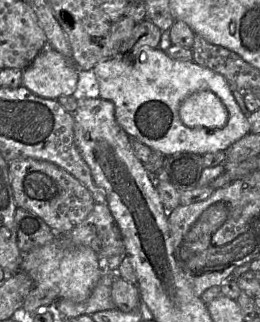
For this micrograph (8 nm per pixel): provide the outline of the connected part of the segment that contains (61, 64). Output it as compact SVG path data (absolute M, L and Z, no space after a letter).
M46 47L23 71L22 86L44 99L72 96L77 89L79 69L51 47Z

